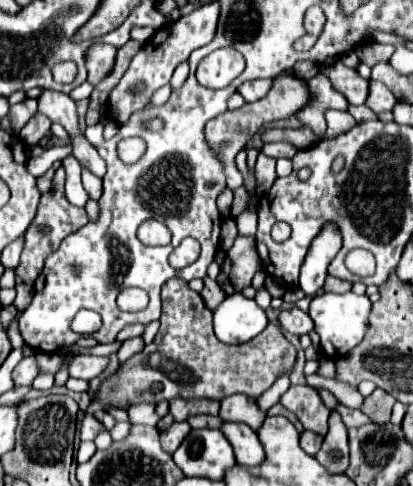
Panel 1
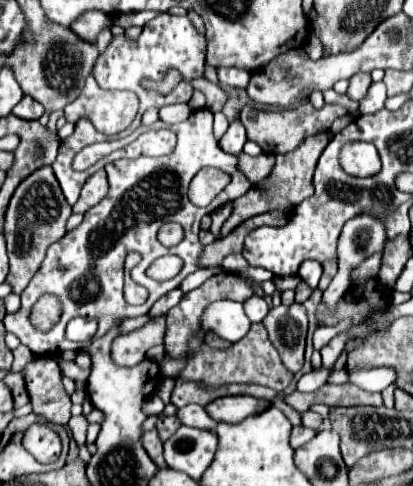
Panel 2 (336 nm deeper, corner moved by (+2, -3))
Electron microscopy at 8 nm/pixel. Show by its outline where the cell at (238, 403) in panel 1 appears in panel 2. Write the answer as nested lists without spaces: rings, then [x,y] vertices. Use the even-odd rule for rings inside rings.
[[[226,396],[226,398],[214,400],[204,410],[216,422],[238,424],[252,414],[264,412],[268,406],[270,406],[268,400],[258,400],[258,398],[252,398],[252,396]]]

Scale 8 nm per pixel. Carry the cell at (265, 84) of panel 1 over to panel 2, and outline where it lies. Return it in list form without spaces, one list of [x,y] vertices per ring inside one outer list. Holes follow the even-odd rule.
[[[220,68],[218,78],[220,78],[220,84],[224,84],[224,86],[246,88],[250,82],[250,72],[242,70],[242,68]]]

